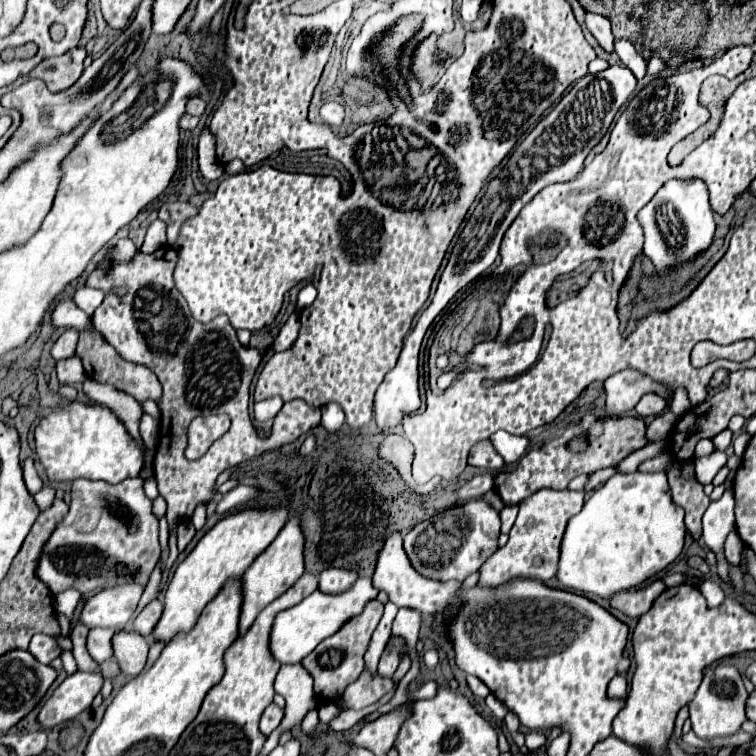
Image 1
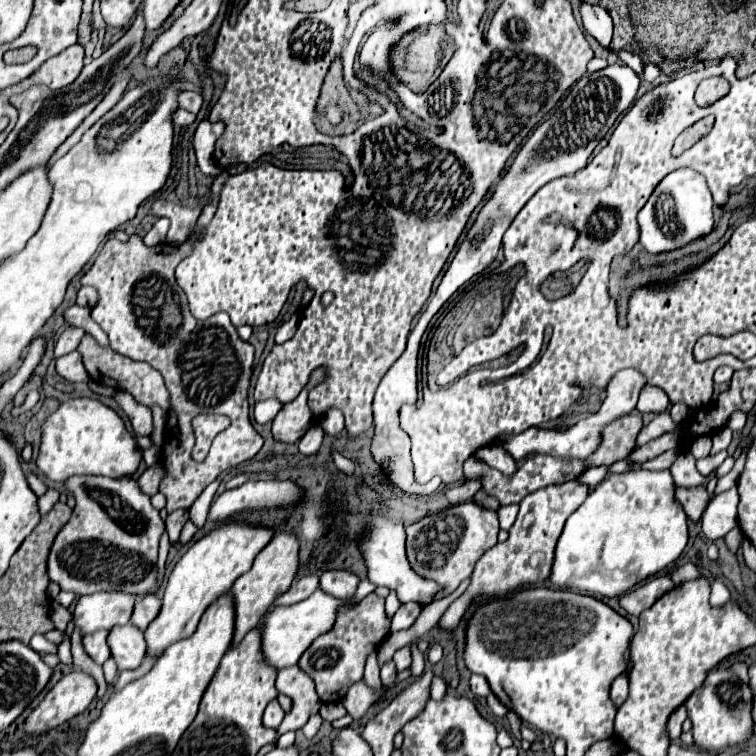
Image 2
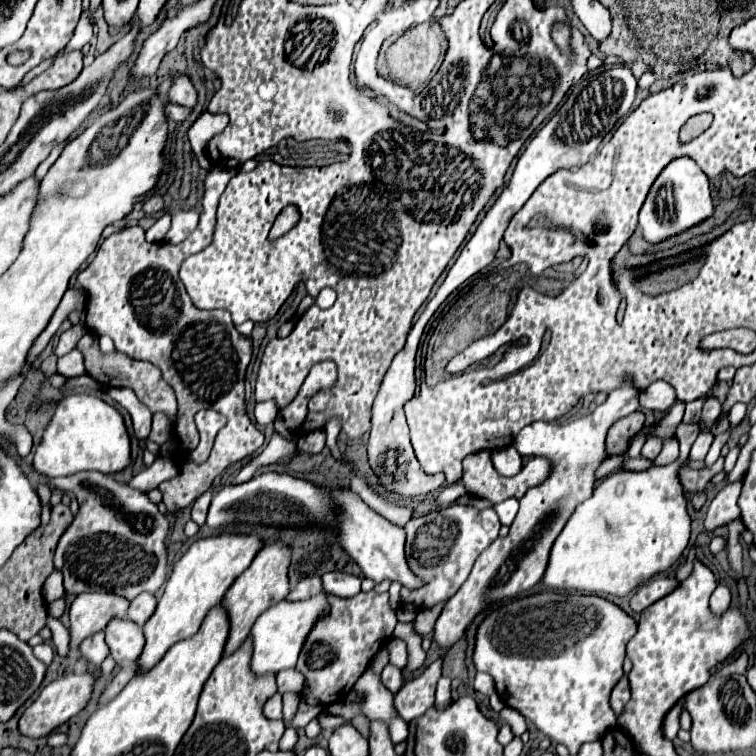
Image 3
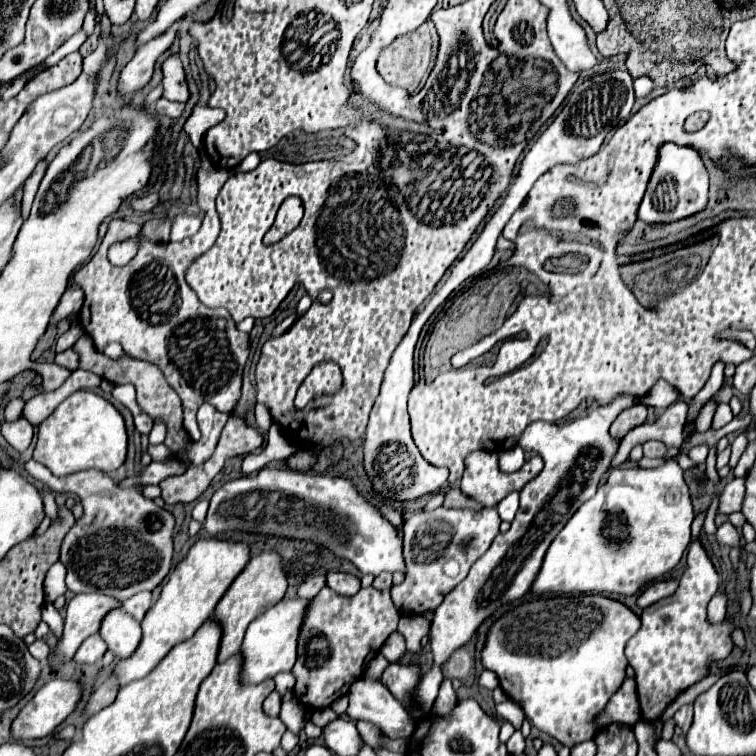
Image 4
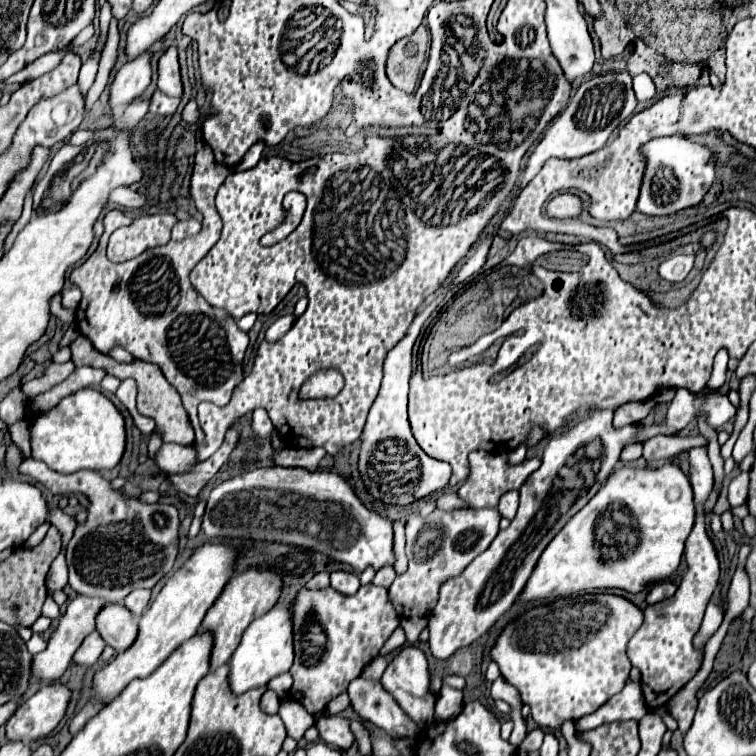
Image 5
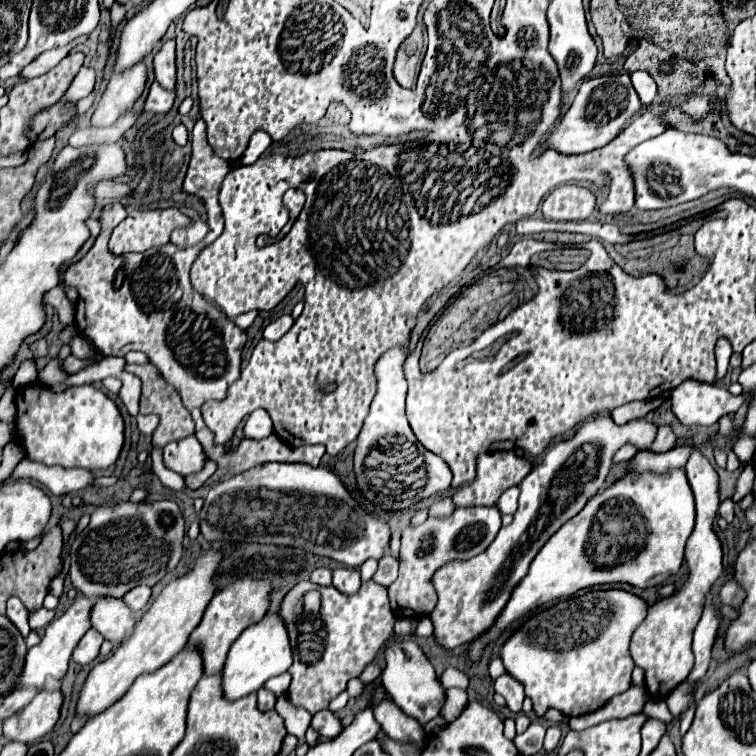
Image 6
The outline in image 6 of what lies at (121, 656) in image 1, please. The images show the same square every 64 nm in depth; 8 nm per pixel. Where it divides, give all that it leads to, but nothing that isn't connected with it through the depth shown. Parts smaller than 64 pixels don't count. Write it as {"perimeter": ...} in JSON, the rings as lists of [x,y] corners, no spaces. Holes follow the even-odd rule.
{"perimeter":[[[102,598],[92,608],[92,628],[98,630],[112,644],[122,644],[130,638],[134,630],[132,610],[124,604],[124,600]]]}

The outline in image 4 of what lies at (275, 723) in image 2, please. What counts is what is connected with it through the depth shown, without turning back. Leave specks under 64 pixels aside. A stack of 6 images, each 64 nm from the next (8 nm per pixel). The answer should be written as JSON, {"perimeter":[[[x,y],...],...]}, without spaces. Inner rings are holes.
{"perimeter":[[[272,692],[266,700],[264,700],[264,712],[268,716],[278,716],[280,714],[280,694]]]}

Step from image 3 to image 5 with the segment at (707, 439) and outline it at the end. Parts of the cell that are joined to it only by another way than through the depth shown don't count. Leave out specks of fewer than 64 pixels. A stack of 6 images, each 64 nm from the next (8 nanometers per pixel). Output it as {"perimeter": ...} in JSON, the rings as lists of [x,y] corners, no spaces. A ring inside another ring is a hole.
{"perimeter":[[[692,448],[688,456],[690,456],[690,482],[694,488],[694,502],[696,502],[696,524],[690,538],[686,540],[684,552],[688,570],[682,576],[682,582],[672,598],[652,604],[644,610],[644,624],[628,642],[628,658],[632,666],[638,668],[642,674],[642,694],[650,710],[664,706],[700,670],[702,650],[694,648],[694,636],[702,624],[706,604],[712,598],[720,576],[716,550],[706,534],[706,514],[704,514],[704,502],[708,500],[714,484],[712,465],[706,448]]]}

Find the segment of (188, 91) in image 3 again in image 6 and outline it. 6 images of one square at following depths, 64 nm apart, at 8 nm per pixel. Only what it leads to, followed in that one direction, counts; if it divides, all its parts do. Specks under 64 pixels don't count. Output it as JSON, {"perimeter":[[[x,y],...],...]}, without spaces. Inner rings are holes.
{"perimeter":[[[168,40],[162,50],[154,56],[154,74],[162,88],[174,92],[176,88],[176,46],[174,40]]]}

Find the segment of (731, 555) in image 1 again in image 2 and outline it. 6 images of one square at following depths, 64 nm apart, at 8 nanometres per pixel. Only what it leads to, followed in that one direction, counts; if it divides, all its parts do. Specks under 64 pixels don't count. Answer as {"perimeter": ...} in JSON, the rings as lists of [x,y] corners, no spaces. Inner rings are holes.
{"perimeter":[[[739,527],[732,529],[725,537],[725,542],[728,549],[736,554],[738,549],[740,548],[742,541],[744,539],[744,535]]]}

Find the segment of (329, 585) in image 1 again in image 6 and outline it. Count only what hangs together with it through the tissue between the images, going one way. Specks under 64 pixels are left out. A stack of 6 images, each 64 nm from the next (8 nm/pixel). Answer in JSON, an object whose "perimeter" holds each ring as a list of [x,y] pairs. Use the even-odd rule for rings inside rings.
{"perimeter":[[[336,568],[332,572],[332,586],[342,594],[356,594],[360,588],[360,572],[354,568]]]}

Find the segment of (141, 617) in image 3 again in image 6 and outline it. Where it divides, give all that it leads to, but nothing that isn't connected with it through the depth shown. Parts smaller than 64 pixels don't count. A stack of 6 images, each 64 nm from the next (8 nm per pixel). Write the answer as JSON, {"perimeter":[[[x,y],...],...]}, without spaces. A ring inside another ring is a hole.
{"perimeter":[[[136,586],[134,590],[130,590],[130,592],[124,596],[124,602],[126,602],[134,612],[138,612],[138,610],[142,610],[142,608],[146,606],[148,598],[150,598],[150,588],[148,588],[148,586]]]}

